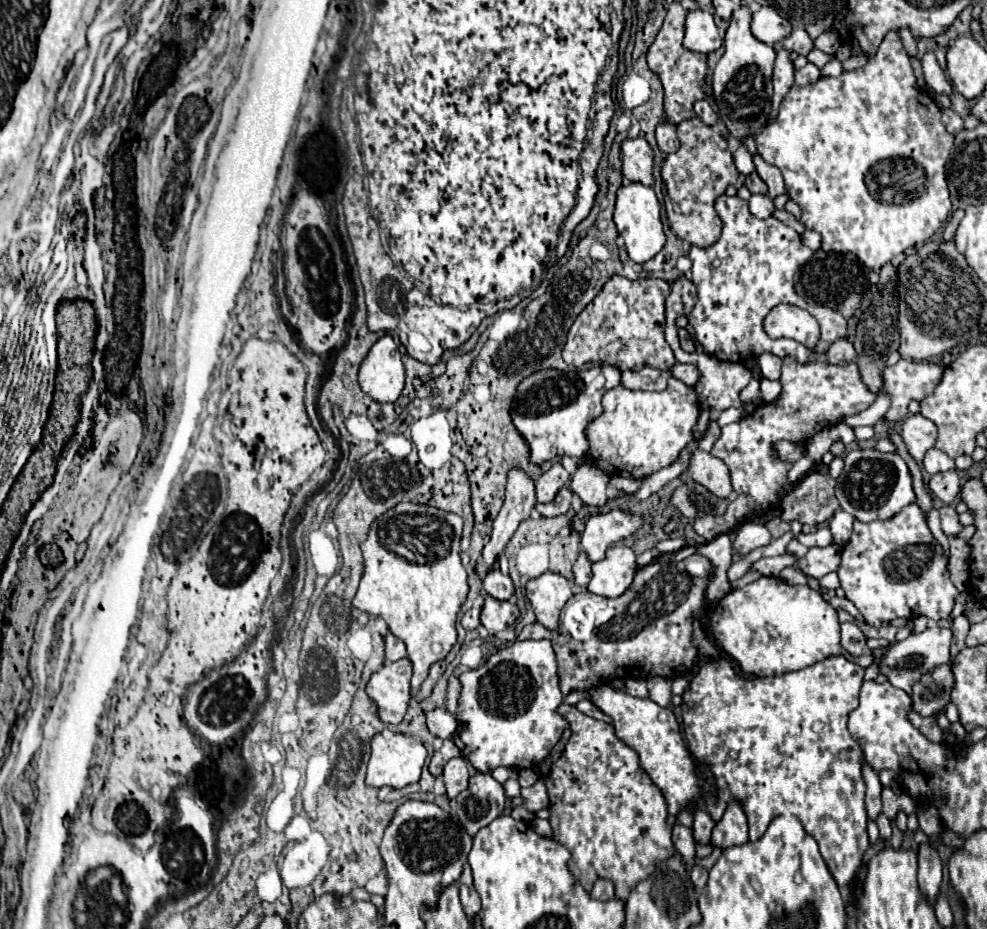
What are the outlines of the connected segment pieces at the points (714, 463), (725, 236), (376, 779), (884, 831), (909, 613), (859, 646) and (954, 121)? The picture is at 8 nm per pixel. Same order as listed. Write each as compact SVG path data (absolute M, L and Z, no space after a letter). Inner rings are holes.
M712 419L710 427L704 435L704 439L700 441L698 449L694 451L692 459L690 459L690 467L688 473L694 481L698 481L700 485L704 485L708 491L712 491L716 497L726 499L732 493L732 485L730 485L730 471L728 465L722 459L716 459L714 455L710 455L710 449L714 445L714 441L720 437L720 427L718 423Z
M720 195L714 209L722 219L720 239L710 247L694 245L690 249L692 281L698 289L698 301L688 315L688 323L694 327L694 335L706 353L722 361L740 363L746 357L758 357L770 351L778 357L792 355L798 363L806 363L812 353L826 353L836 339L846 335L846 319L838 311L824 305L808 305L794 291L794 273L812 257L812 251L792 227L774 217L756 219L748 211L748 201L740 197ZM780 303L802 307L818 321L822 337L812 351L792 339L768 337L762 325L764 317Z
M378 733L372 737L372 755L368 763L368 775L366 775L366 785L368 787L406 787L410 783L416 783L420 779L422 765L426 761L426 749L424 745L414 739L412 735L404 733Z
M880 813L880 817L876 819L876 825L878 825L878 829L880 829L880 839L882 839L882 841L888 841L888 839L892 837L892 825L890 825L890 821L886 819L884 813Z
M910 503L886 521L854 521L852 537L844 545L838 577L846 597L872 627L880 627L882 621L896 617L916 619L924 615L934 621L948 619L958 597L958 589L950 581L948 557L930 533L926 519L918 517L916 503Z
M842 623L842 647L850 655L860 655L866 649L866 635L856 623Z
M942 109L942 123L944 123L944 127L946 127L952 135L956 135L956 133L960 133L960 131L964 129L962 117L956 115L952 109Z

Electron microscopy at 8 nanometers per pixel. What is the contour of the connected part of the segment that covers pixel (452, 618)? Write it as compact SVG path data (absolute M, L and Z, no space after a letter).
M398 503L380 515L362 543L364 573L352 605L382 617L390 631L404 641L414 665L412 693L428 677L432 663L446 659L456 643L456 615L468 595L466 571L460 563L462 517L428 505Z

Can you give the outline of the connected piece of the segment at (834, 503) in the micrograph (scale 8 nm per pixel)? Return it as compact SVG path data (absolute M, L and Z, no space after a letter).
M810 471L796 487L788 489L788 493L782 497L782 519L784 521L794 521L798 519L800 523L810 523L810 525L820 525L828 521L834 511L840 507L838 499L834 497L834 485L830 483L826 473L820 471Z

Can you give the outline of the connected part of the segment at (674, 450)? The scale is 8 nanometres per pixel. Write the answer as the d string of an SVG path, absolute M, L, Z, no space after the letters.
M670 377L664 391L630 391L622 385L606 391L602 397L604 413L586 427L590 441L588 459L606 475L644 479L664 467L670 467L680 451L692 441L692 429L698 423L700 403L694 387Z

